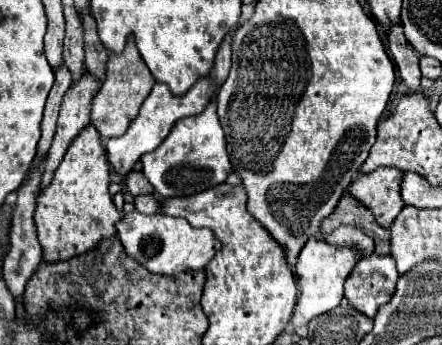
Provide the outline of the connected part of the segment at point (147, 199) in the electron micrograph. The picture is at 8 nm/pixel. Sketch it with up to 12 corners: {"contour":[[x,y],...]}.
{"contour":[[154,196],[134,198],[134,206],[144,214],[158,212]]}

